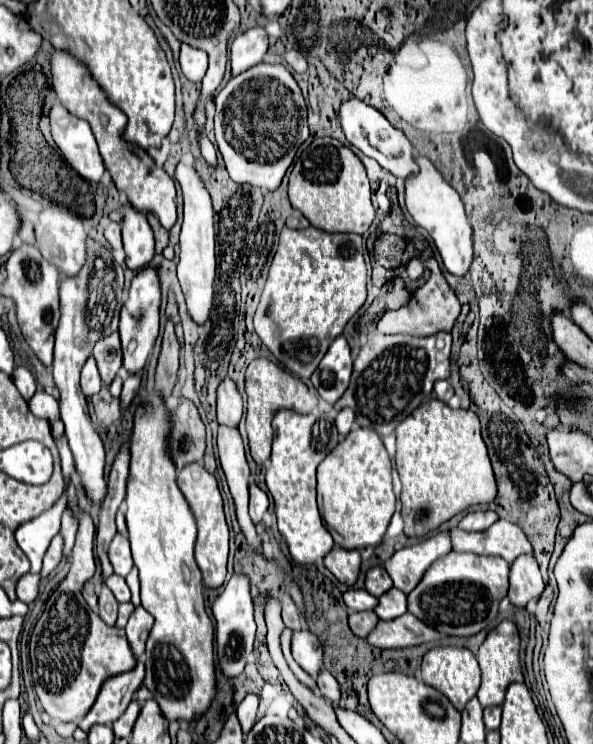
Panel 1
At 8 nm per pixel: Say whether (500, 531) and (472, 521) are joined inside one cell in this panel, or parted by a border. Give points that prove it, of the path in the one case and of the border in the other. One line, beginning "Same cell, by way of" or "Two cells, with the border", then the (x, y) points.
Two cells, with the border (458, 527), (461, 530), (466, 530), (467, 532), (484, 532), (485, 530), (488, 530), (493, 524), (495, 524), (495, 522), (498, 522), (500, 519)

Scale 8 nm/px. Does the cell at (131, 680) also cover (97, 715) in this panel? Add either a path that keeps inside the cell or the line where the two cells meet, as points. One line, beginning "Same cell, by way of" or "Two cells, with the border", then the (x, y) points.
Same cell, by way of (121, 708)

